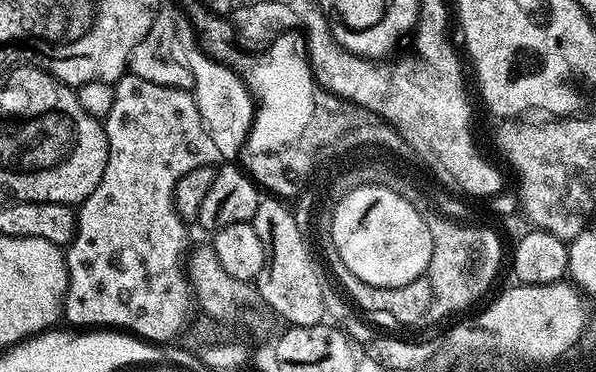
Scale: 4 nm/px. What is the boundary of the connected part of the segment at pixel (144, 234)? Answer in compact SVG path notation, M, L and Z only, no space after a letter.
M130 73L124 74L123 78L114 84L114 89L113 107L109 109L105 120L107 148L109 149L105 173L101 177L97 189L93 189L93 193L89 193L89 197L84 199L78 208L75 235L71 238L65 251L67 295L63 298L62 318L68 319L72 323L70 326L75 329L122 329L144 341L150 341L156 345L167 345L172 342L171 338L174 335L182 333L183 326L191 319L191 307L193 311L193 292L188 272L185 270L185 256L189 251L189 247L187 249L189 227L175 211L175 186L177 181L181 181L181 177L185 177L185 173L189 173L189 169L197 169L201 165L218 164L220 157L217 153L217 145L213 145L213 137L209 137L207 126L203 124L203 118L195 104L195 96L191 91L183 91L180 87L157 85L153 81L145 81L145 77L137 77Z

